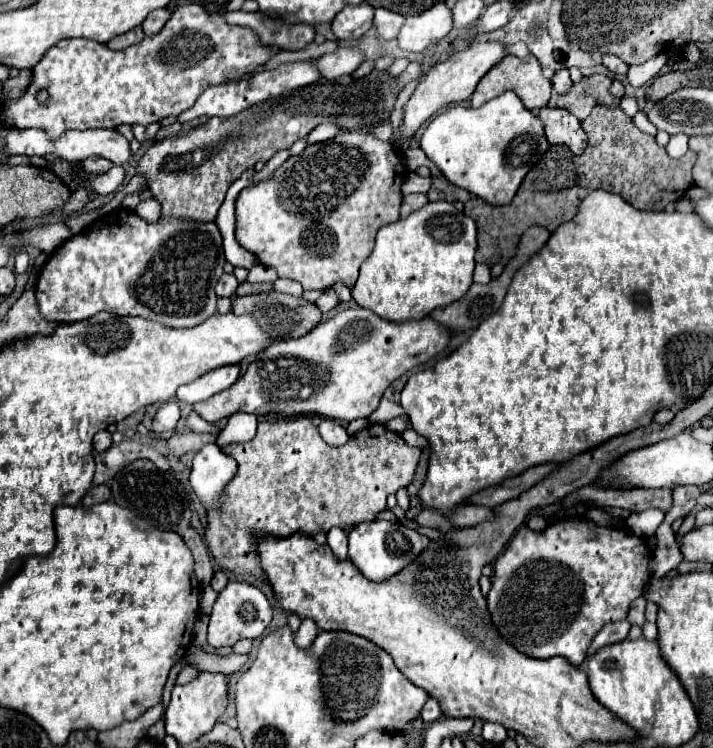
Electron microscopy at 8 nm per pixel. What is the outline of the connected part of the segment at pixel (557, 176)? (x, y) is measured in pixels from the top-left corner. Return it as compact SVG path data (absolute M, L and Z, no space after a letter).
M597 105L591 115L581 121L581 127L587 133L585 151L575 155L565 145L551 145L539 165L527 173L511 205L493 207L479 197L465 203L465 213L477 223L477 263L507 265L517 253L521 235L529 227L539 225L553 233L561 223L575 217L577 205L593 189L617 193L639 211L661 211L683 197L683 189L691 185L691 167L697 161L695 151L687 151L683 159L671 159L665 147L657 145L655 137L639 131L623 109Z

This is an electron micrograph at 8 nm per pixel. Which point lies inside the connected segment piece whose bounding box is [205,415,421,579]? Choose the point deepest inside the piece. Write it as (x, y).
(289, 480)

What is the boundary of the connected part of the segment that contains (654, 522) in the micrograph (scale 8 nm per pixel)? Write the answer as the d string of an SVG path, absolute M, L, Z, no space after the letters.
M645 509L641 513L631 513L627 519L627 527L631 533L635 533L637 537L651 537L655 535L657 527L663 523L665 513L659 509Z

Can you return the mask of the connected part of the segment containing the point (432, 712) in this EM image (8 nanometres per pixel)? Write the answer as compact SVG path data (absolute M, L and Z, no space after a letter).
M429 697L427 703L425 703L423 709L421 709L421 719L423 719L425 723L433 723L433 721L437 721L441 715L443 715L443 709L441 709L439 701L433 699L433 697Z

